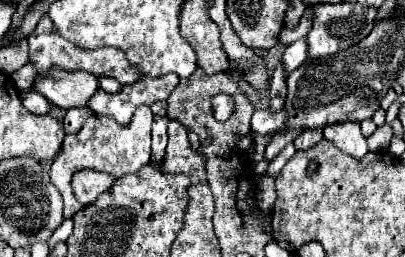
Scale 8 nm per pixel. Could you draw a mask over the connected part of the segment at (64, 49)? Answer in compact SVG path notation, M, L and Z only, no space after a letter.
M43 16L43 20L39 20L35 32L27 40L29 40L29 60L35 64L39 74L47 72L47 68L51 68L51 66L59 66L65 70L85 70L95 76L109 76L109 78L115 78L123 86L135 84L141 78L141 70L135 68L133 64L129 64L123 50L119 50L119 48L95 48L95 50L75 48L75 44L71 44L69 40L65 40L57 34L49 16Z

